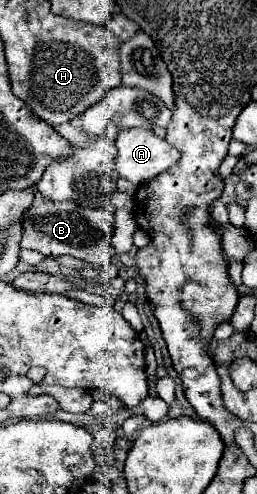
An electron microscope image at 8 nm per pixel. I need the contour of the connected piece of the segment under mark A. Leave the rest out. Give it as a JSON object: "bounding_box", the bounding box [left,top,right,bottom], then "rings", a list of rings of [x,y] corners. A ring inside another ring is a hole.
{"bounding_box":[116,130,180,184],"rings":[[[120,130],[116,136],[116,172],[142,184],[180,162],[180,152],[152,130]]]}

